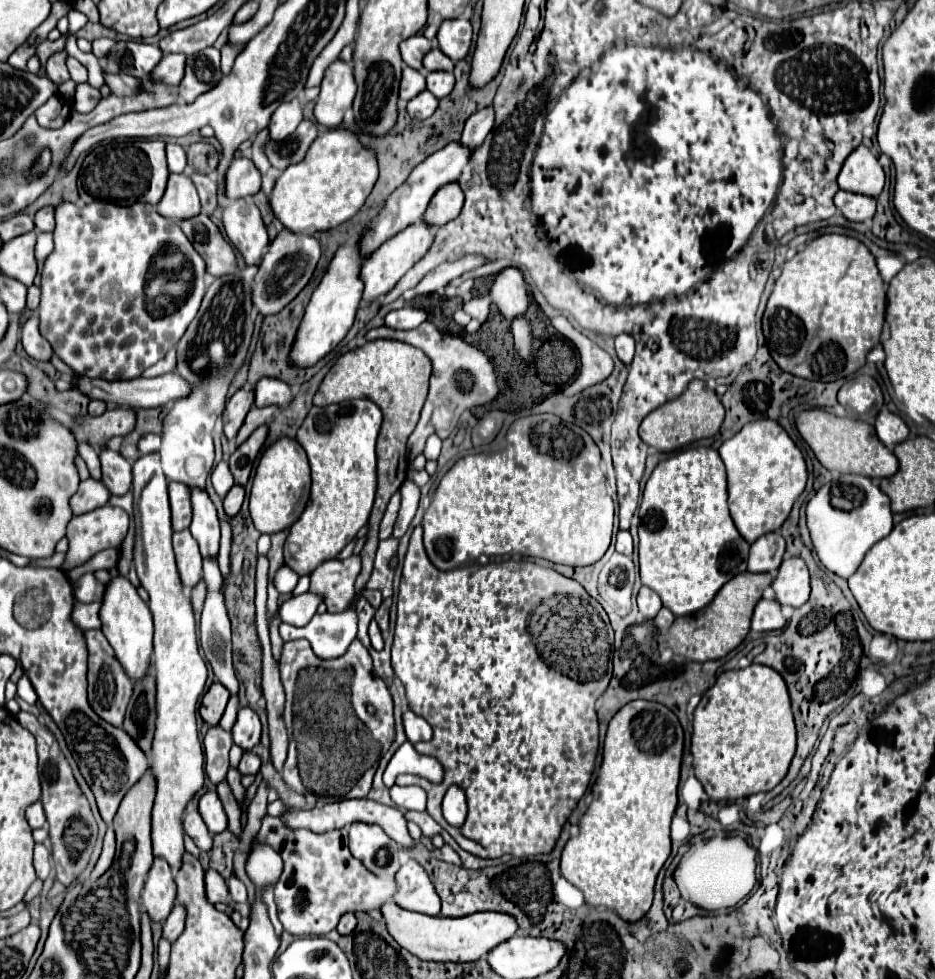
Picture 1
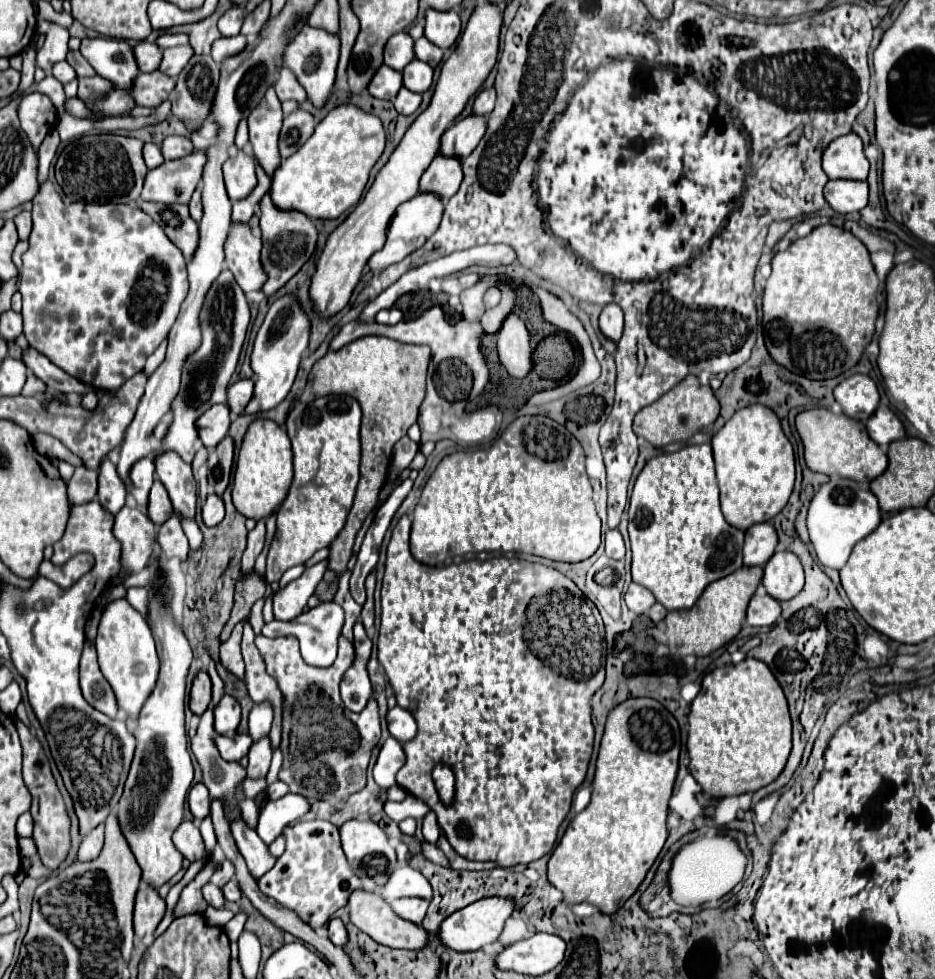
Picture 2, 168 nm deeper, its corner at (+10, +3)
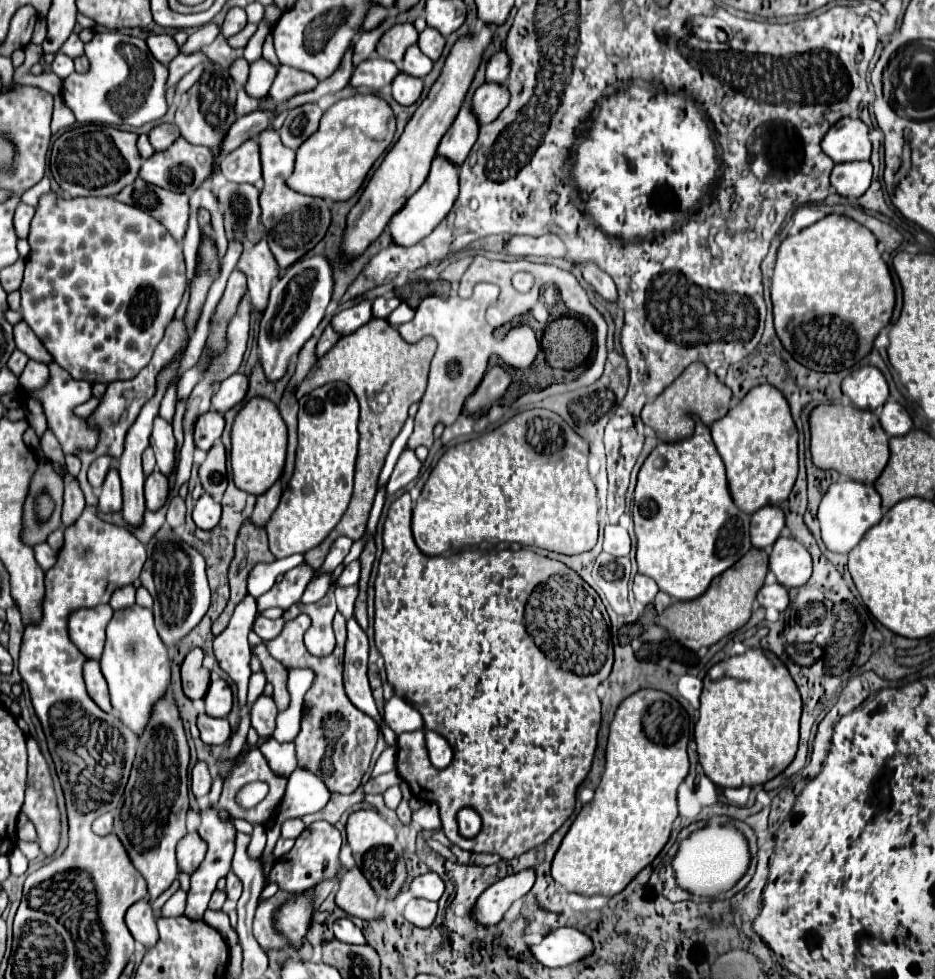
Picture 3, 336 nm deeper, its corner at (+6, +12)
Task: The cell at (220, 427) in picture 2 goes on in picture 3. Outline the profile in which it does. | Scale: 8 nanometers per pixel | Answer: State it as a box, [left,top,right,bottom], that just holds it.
[195,410,225,450]

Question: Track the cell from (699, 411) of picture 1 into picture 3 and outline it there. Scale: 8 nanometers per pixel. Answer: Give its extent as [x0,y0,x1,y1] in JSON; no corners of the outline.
[641,362,731,442]

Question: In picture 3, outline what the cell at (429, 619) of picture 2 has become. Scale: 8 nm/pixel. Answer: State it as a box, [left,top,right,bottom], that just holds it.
[375,492,613,860]

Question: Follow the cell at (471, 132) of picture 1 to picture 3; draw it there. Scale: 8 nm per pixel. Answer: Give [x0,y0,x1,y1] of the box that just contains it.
[487,52,509,84]

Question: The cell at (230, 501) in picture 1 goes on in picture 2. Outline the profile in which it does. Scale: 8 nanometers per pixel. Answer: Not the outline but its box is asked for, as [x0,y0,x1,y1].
[201,493,225,527]

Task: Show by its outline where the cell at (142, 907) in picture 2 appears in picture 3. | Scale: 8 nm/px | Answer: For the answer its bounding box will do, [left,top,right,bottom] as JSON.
[125,898,157,946]

